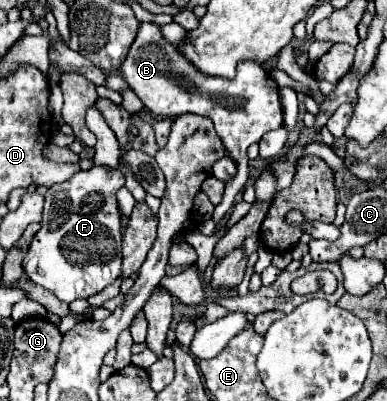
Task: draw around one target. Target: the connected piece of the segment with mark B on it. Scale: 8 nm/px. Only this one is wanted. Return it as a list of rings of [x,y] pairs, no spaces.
[[[154,22],[140,24],[138,36],[132,42],[126,60],[120,64],[118,74],[138,94],[148,112],[166,118],[176,118],[180,114],[192,112],[208,116],[214,122],[216,134],[220,136],[228,156],[236,162],[236,176],[226,182],[222,202],[212,214],[212,220],[220,222],[232,208],[236,196],[242,192],[248,180],[246,148],[254,142],[260,142],[266,132],[282,126],[282,104],[278,96],[278,84],[270,78],[266,70],[262,70],[260,64],[252,60],[240,62],[236,66],[234,78],[208,76],[200,72],[190,60],[186,62],[186,56],[178,50],[178,46],[166,42],[160,26]]]

